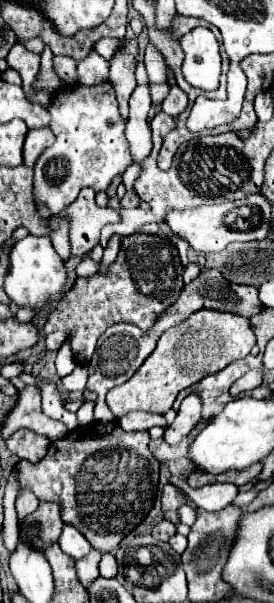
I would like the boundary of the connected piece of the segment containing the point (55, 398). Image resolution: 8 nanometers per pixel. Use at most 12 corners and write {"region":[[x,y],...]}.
{"region":[[24,372],[26,385],[41,388],[42,410],[49,418],[78,427],[67,412],[55,382]]}

